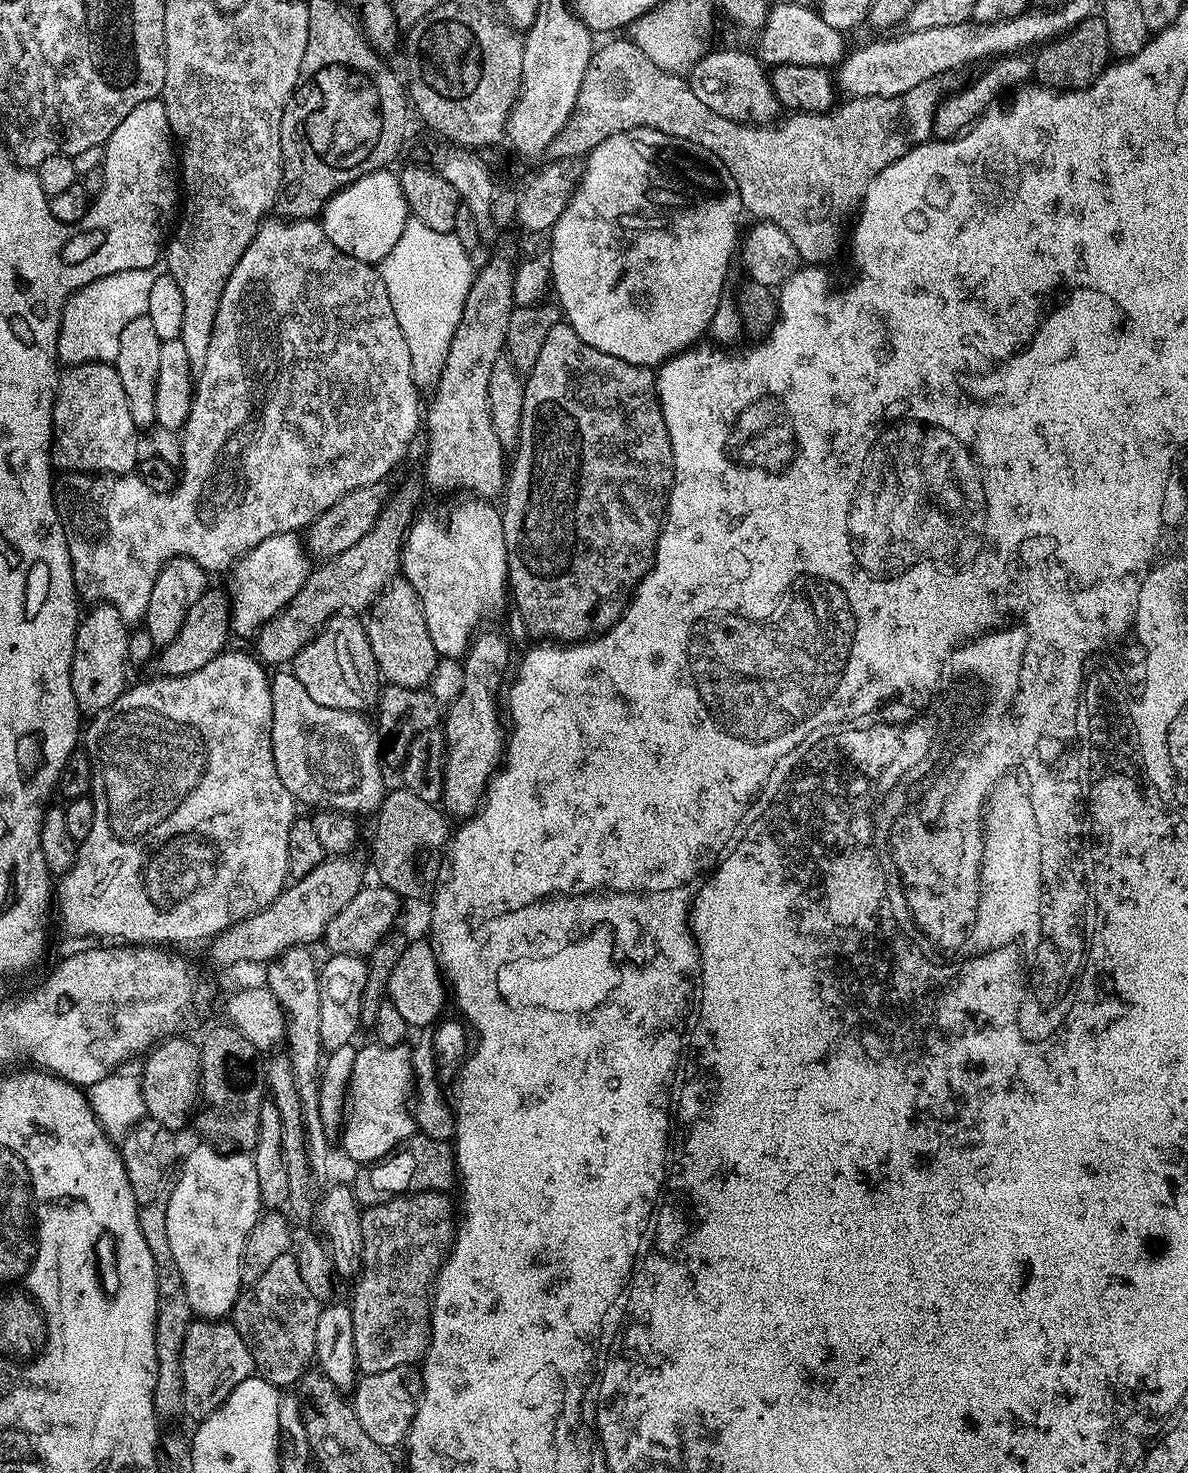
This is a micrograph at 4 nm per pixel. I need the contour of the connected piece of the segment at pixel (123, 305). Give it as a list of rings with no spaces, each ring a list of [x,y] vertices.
[[[156,268],[142,270],[122,270],[106,278],[98,278],[85,288],[79,288],[64,303],[64,313],[60,315],[60,333],[56,343],[59,363],[64,366],[74,364],[99,364],[115,361],[118,354],[118,334],[134,318],[145,315],[150,306],[150,290],[154,287]]]

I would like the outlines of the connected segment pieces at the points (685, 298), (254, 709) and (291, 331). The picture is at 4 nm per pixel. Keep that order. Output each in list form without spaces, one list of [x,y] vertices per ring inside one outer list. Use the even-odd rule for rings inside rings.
[[[635,128],[629,132],[619,132],[610,138],[606,138],[606,142],[602,142],[592,152],[589,152],[583,161],[576,190],[572,193],[566,210],[550,230],[550,237],[552,236],[551,287],[554,289],[554,296],[556,292],[557,298],[555,297],[555,299],[557,301],[564,300],[564,304],[562,303],[563,319],[575,330],[578,338],[582,338],[582,342],[594,346],[594,350],[602,350],[606,354],[614,354],[614,358],[622,358],[631,364],[659,366],[670,357],[676,356],[680,352],[687,352],[689,348],[699,341],[696,339],[703,332],[705,335],[711,329],[714,314],[718,310],[720,303],[725,299],[724,283],[728,280],[728,267],[732,264],[732,255],[735,252],[737,255],[738,252],[738,241],[742,236],[742,228],[740,232],[740,216],[743,217],[744,215],[744,203],[738,194],[738,186],[735,184],[730,170],[726,170],[723,162],[714,154],[710,154],[710,150],[706,150],[694,142],[680,141],[673,136],[667,136],[653,128]],[[640,144],[645,144],[648,148],[680,148],[680,168],[686,175],[692,176],[697,172],[702,183],[721,184],[724,189],[715,196],[712,192],[704,193],[702,189],[695,188],[688,180],[679,180],[676,176],[668,177],[640,149]]]
[[[225,650],[206,662],[202,670],[194,670],[194,674],[155,679],[149,684],[133,683],[105,712],[95,713],[82,732],[82,744],[87,751],[88,761],[92,763],[90,795],[94,806],[94,826],[90,826],[90,834],[79,841],[72,869],[59,877],[54,888],[55,911],[56,908],[60,911],[60,924],[72,936],[109,936],[112,939],[109,941],[127,942],[132,946],[180,946],[176,944],[184,944],[187,940],[207,941],[270,906],[290,880],[290,826],[298,819],[298,804],[290,790],[282,786],[278,766],[274,766],[269,669],[255,655]]]
[[[265,218],[260,223],[260,228],[256,232],[256,237],[250,242],[250,246],[246,246],[246,250],[242,254],[242,258],[238,258],[238,266],[234,266],[234,270],[228,275],[222,296],[218,302],[218,312],[214,318],[214,330],[210,334],[210,346],[206,346],[206,362],[198,369],[198,379],[194,384],[194,395],[192,397],[192,409],[188,411],[188,421],[184,423],[182,429],[182,456],[184,463],[178,472],[178,483],[171,492],[156,492],[146,482],[142,482],[142,478],[138,474],[125,474],[123,476],[110,476],[107,474],[89,474],[86,472],[69,472],[65,471],[64,476],[55,481],[54,499],[56,502],[56,513],[60,516],[60,521],[64,527],[66,534],[66,546],[70,550],[70,562],[72,563],[72,573],[74,574],[74,582],[76,583],[76,591],[81,597],[84,596],[88,602],[99,602],[101,604],[109,604],[114,606],[114,610],[118,610],[118,614],[123,618],[125,624],[136,626],[143,621],[146,614],[146,606],[150,606],[150,590],[154,590],[154,582],[158,578],[158,574],[162,570],[165,560],[172,560],[176,556],[185,556],[194,562],[198,562],[198,566],[202,566],[204,571],[209,574],[220,572],[223,568],[231,569],[241,556],[258,546],[258,542],[266,542],[266,538],[270,538],[279,532],[299,533],[301,530],[307,529],[309,524],[314,523],[319,516],[330,506],[334,506],[334,502],[338,502],[338,498],[342,498],[346,494],[350,494],[350,490],[361,488],[362,486],[370,486],[371,484],[379,484],[396,468],[396,463],[403,458],[408,452],[408,447],[412,444],[412,439],[416,436],[416,431],[422,428],[422,404],[420,408],[421,393],[416,387],[414,378],[412,377],[412,363],[410,362],[410,346],[406,346],[406,338],[402,334],[402,326],[398,326],[398,318],[394,318],[394,306],[390,306],[390,294],[386,294],[386,286],[382,282],[379,271],[373,265],[366,262],[358,262],[358,258],[350,258],[350,254],[346,254],[342,250],[338,250],[338,246],[334,246],[334,242],[330,242],[330,238],[326,238],[323,223],[311,220],[290,220],[287,218]]]

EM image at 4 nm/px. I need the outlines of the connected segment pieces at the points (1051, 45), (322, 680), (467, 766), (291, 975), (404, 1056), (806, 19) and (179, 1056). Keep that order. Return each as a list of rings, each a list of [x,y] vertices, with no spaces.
[[[1103,15],[1089,16],[1076,27],[1058,36],[1053,42],[1045,43],[1040,50],[1041,52],[1034,56],[1034,76],[1043,87],[1053,90],[1075,90],[1088,87],[1103,74],[1110,63],[1110,38],[1106,34],[1106,22]]]
[[[341,614],[332,617],[326,627],[317,632],[291,661],[293,676],[306,686],[306,694],[322,706],[345,708],[348,712],[375,709],[378,703],[382,677],[376,664],[374,650],[370,650],[365,621],[356,614]]]
[[[503,631],[483,632],[473,639],[462,657],[464,673],[460,693],[442,716],[446,749],[442,808],[449,817],[457,816],[460,822],[476,815],[488,791],[488,782],[501,767],[506,751],[506,728],[500,725],[502,704],[496,701],[496,695],[508,668],[510,644]]]
[[[307,947],[287,948],[285,952],[276,957],[267,965],[268,981],[266,987],[272,992],[274,998],[284,1010],[286,1021],[286,1055],[292,1064],[294,1078],[298,1086],[298,1098],[304,1115],[304,1135],[308,1142],[308,1159],[313,1169],[319,1170],[328,1160],[329,1133],[322,1126],[322,1118],[318,1114],[318,1094],[320,1093],[320,1081],[318,1079],[322,1071],[322,1049],[320,1047],[320,1035],[318,1034],[318,1014],[320,1013],[320,977],[318,975],[318,960],[311,956]]]
[[[372,1042],[369,1048],[357,1047],[354,1070],[350,1074],[350,1082],[348,1083],[344,1122],[338,1133],[338,1139],[340,1139],[341,1146],[344,1147],[345,1154],[356,1163],[356,1166],[373,1165],[412,1139],[417,1131],[413,1113],[410,1111],[410,1097],[413,1092],[412,1054],[407,1043],[385,1048],[379,1042]]]
[[[780,4],[777,6],[769,7],[768,17],[764,23],[763,28],[759,29],[758,36],[760,36],[760,41],[757,42],[755,51],[758,53],[761,61],[765,65],[775,66],[780,64],[793,64],[794,66],[816,66],[816,67],[825,67],[825,66],[836,66],[839,65],[846,56],[846,49],[844,50],[844,40],[846,40],[845,33],[834,30],[834,26],[826,26],[826,22],[821,18],[819,11],[815,7],[807,8],[804,4]]]
[[[177,1034],[161,1040],[143,1057],[144,1073],[138,1076],[145,1113],[173,1130],[179,1130],[187,1120],[189,1123],[200,1094],[200,1049],[184,1038]]]

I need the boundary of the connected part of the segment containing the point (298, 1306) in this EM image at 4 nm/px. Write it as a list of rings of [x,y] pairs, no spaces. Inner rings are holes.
[[[291,1254],[275,1260],[262,1273],[262,1278],[241,1291],[231,1310],[230,1322],[252,1351],[255,1371],[263,1380],[284,1390],[287,1384],[295,1385],[309,1371],[316,1355],[321,1307],[321,1301],[312,1292],[306,1276],[299,1272],[298,1262]]]

